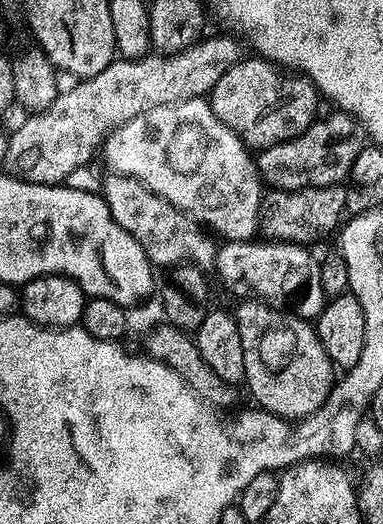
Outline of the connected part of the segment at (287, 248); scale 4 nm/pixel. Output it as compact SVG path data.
M227 240L218 247L215 259L215 270L218 271L225 285L230 287L238 297L252 296L269 303L278 310L287 310L291 314L300 316L301 319L310 321L317 318L326 304L323 285L320 278L321 262L309 252L307 246L296 243L275 243L273 241L255 240Z

